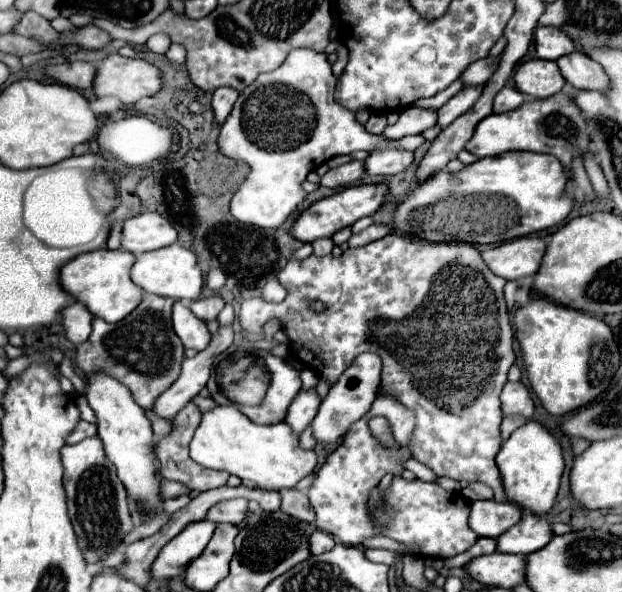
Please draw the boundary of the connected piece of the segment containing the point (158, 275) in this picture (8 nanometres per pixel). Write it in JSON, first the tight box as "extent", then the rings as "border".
{"extent":[130,243,204,301],"border":[[[178,243],[138,255],[130,275],[132,275],[132,281],[140,285],[146,293],[154,293],[170,299],[182,299],[182,301],[196,301],[204,285],[204,275],[196,263],[196,255]]]}

